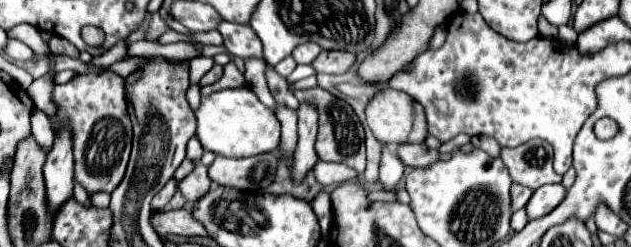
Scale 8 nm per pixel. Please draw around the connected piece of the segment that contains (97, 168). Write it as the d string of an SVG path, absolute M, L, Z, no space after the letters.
M113 72L75 76L67 84L55 86L53 98L59 106L59 116L69 118L73 130L73 154L75 154L75 180L93 192L113 192L121 182L133 140L133 126L127 114L125 80Z

